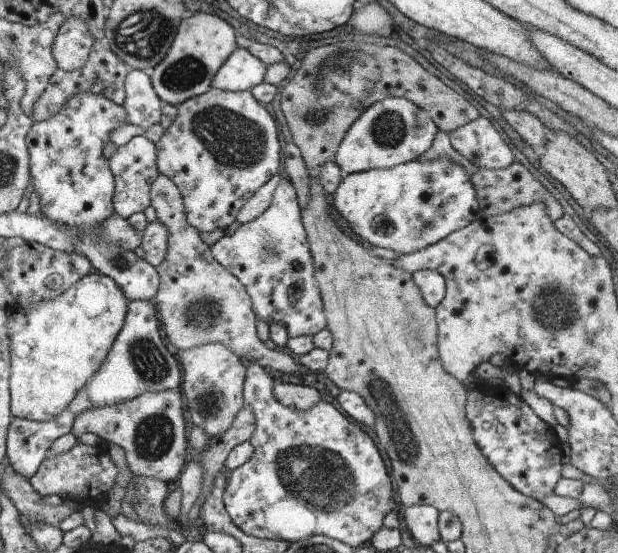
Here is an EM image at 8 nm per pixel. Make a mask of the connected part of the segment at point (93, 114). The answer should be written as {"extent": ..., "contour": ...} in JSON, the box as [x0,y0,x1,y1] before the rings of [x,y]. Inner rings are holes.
{"extent":[28,92,161,301],"contour":[[[84,92],[73,95],[63,109],[45,120],[35,120],[31,126],[28,144],[30,146],[30,174],[33,176],[33,188],[39,195],[41,213],[47,216],[51,223],[58,223],[61,227],[77,227],[81,231],[75,239],[75,253],[89,259],[93,268],[104,275],[115,279],[125,293],[127,299],[153,301],[161,287],[161,275],[154,266],[145,259],[140,259],[134,251],[123,249],[117,243],[111,243],[103,236],[103,226],[107,218],[116,214],[115,192],[118,181],[115,179],[111,158],[107,159],[107,147],[111,147],[111,139],[115,139],[115,131],[127,123],[127,111],[123,105],[113,103],[106,96],[94,92]]]}

